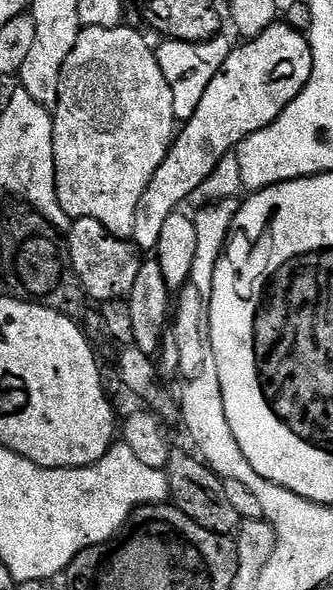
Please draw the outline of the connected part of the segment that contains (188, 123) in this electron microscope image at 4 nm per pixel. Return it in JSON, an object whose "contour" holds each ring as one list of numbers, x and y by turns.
{"contour":[[285,21,274,23,273,27,267,29,267,33,263,33,258,39,250,39,240,45,234,46,227,61,223,61,219,73,211,77,211,85,207,85,207,93,203,93,203,101,199,101,199,109,195,109,191,118,184,120,183,126,176,132,163,165,155,169,155,177,151,177,151,185,147,185,147,193,139,197,131,242,142,253,147,251,146,247,157,248,159,231,163,229,167,217,171,217,171,213,182,206,181,202,184,204,189,195,195,193,195,189,199,189,199,185,203,185,207,177,211,177,215,165,219,165,219,161,223,161,223,157,230,154,244,139,251,137,251,133,259,133,259,129,271,125,281,116,283,109,287,109,287,105,295,101,295,97,304,89,311,77,313,51,309,48,309,40]]}

